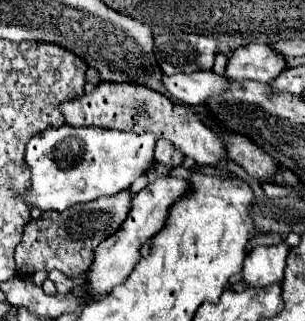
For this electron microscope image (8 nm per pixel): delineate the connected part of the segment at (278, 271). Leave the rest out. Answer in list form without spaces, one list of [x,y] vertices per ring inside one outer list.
[[[287,243],[255,247],[245,259],[245,267],[241,275],[243,283],[247,287],[267,287],[281,283],[287,253],[289,253]]]

